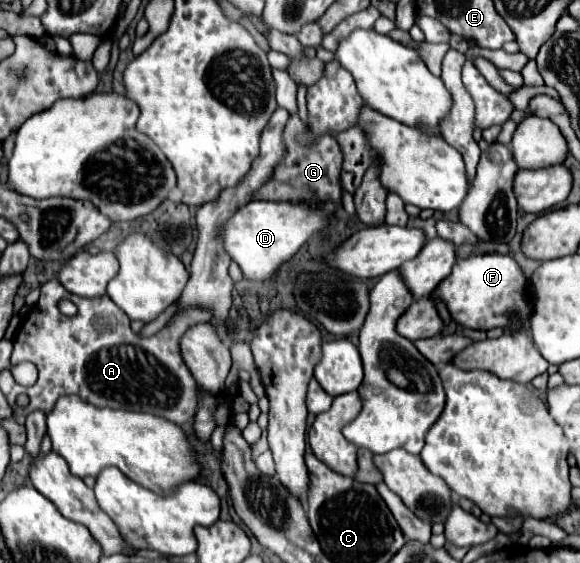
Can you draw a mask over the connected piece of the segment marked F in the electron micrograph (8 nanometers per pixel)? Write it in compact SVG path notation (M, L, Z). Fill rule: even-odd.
M471 255L459 259L449 277L445 277L433 291L433 297L439 297L451 317L469 327L489 331L493 327L509 327L509 315L517 313L523 321L531 313L531 297L527 293L527 277L521 273L517 263L509 255Z

